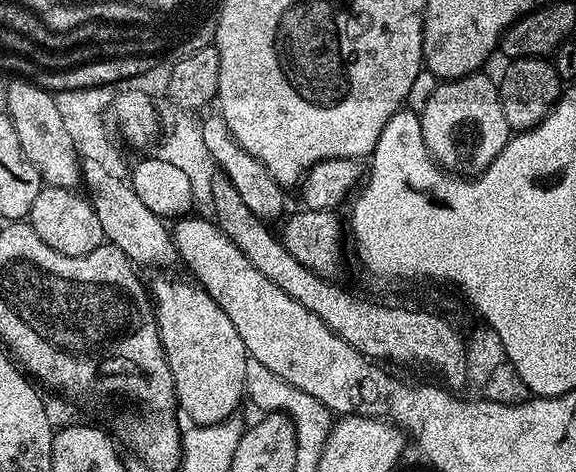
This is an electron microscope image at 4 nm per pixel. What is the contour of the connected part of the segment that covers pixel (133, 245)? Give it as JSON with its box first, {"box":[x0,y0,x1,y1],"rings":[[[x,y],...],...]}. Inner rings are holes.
{"box":[81,160,179,267],"rings":[[[94,160],[84,161],[81,166],[81,186],[93,212],[97,212],[104,239],[110,245],[121,248],[121,252],[125,252],[125,256],[140,267],[178,263],[179,254],[171,239],[168,223],[149,212],[149,208],[145,208],[145,203],[137,197],[137,192],[133,192],[130,181],[126,177],[118,178],[112,170],[110,165]]]}

